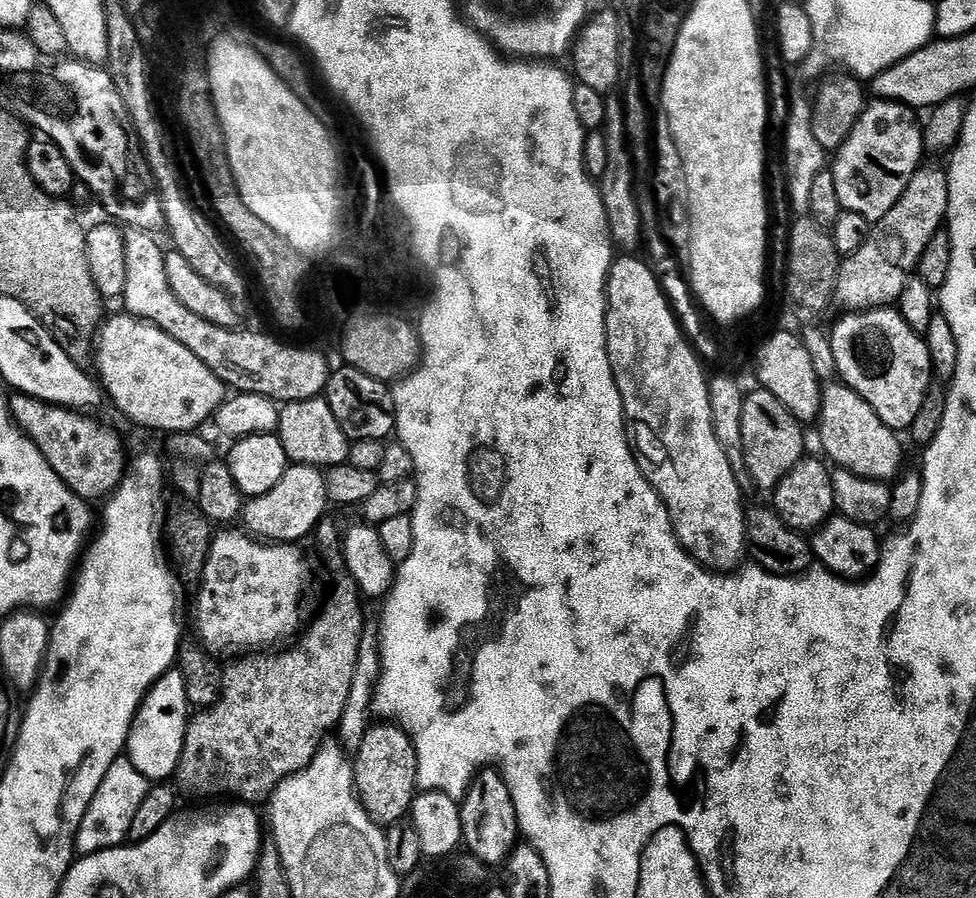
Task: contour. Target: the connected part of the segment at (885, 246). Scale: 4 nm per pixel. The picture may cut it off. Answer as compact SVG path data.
M922 166L910 178L910 186L894 202L894 206L886 215L871 225L871 232L865 238L863 246L852 255L845 255L840 265L838 282L836 283L837 301L841 300L848 310L867 310L870 308L886 308L895 305L909 276L917 271L920 255L926 250L930 240L937 231L943 229L948 215L948 174L943 167L928 168Z

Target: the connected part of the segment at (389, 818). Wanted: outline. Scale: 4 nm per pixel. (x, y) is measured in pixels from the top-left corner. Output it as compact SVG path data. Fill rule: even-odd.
M392 722L376 723L369 727L362 746L354 753L356 795L375 824L391 826L401 823L412 811L412 802L418 795L418 758L412 737L403 728Z

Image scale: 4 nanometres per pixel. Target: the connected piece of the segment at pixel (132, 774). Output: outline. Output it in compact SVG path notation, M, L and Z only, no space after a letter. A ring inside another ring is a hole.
M121 754L110 770L106 770L106 778L102 778L102 786L98 786L82 818L80 829L76 832L75 851L80 856L89 856L104 848L121 847L128 840L130 822L134 822L134 814L138 814L138 806L142 806L142 798L146 798L149 787L150 781L136 769L134 762Z

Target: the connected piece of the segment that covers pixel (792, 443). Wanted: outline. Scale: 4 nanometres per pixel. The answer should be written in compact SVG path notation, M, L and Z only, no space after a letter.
M763 390L748 392L743 397L741 414L741 448L745 454L745 468L748 480L760 488L774 490L794 470L799 460L805 459L804 432L802 424L792 416L772 393Z

